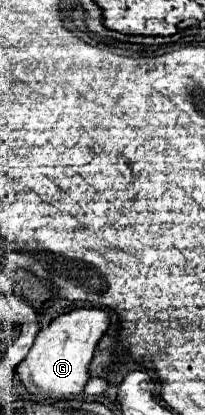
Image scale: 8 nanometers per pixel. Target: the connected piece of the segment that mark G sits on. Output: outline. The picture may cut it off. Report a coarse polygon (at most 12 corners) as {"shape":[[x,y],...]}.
{"shape":[[73,309],[35,337],[17,375],[39,399],[73,399],[109,327]]}

